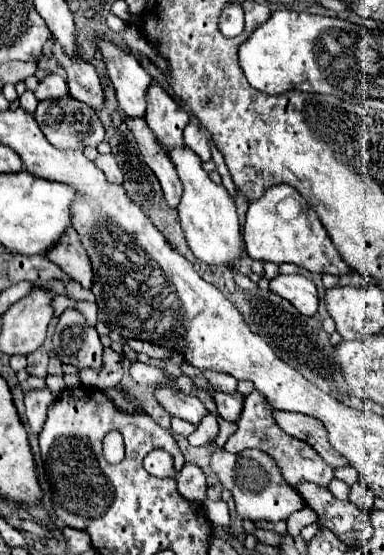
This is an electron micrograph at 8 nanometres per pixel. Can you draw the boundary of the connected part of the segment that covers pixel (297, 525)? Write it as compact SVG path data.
M304 507L299 511L292 513L286 520L287 523L287 533L292 535L294 539L300 535L300 531L306 527L306 525L312 525L312 523L317 523L318 517L310 507Z

